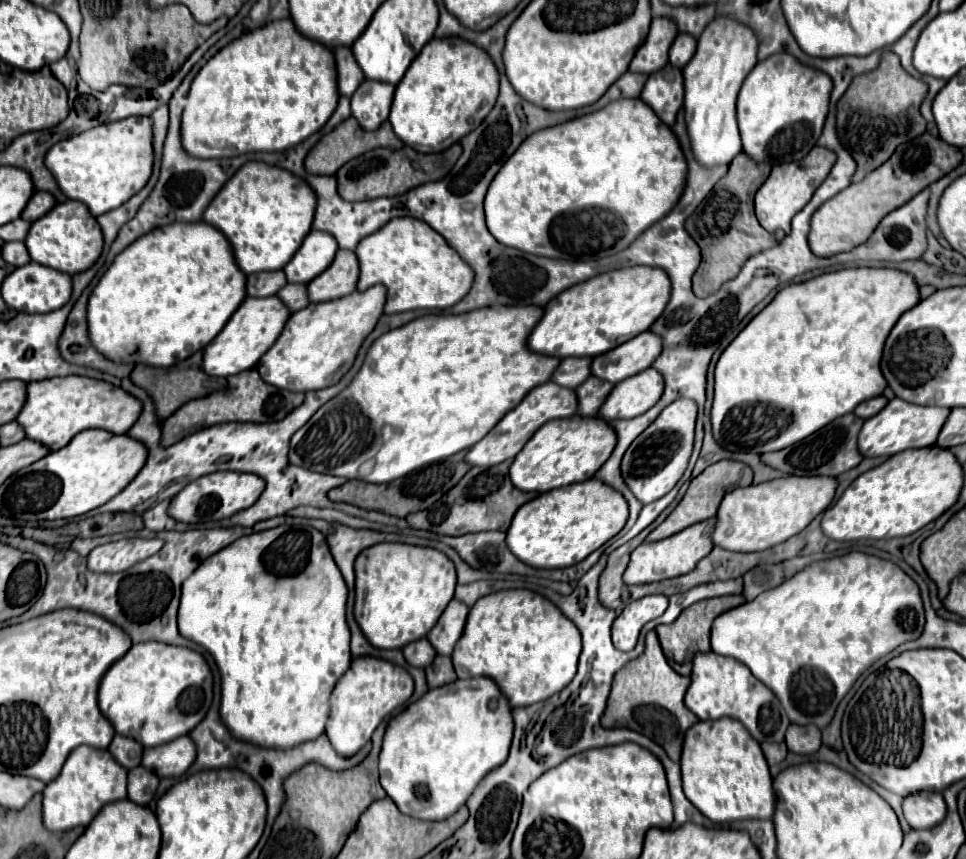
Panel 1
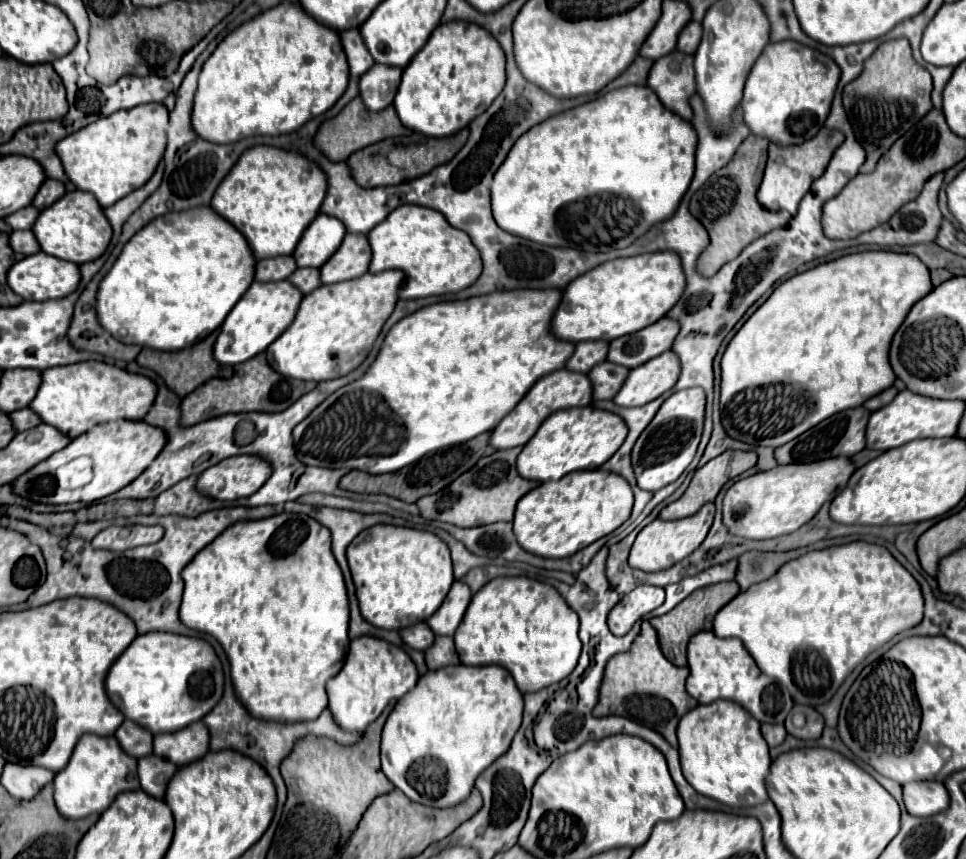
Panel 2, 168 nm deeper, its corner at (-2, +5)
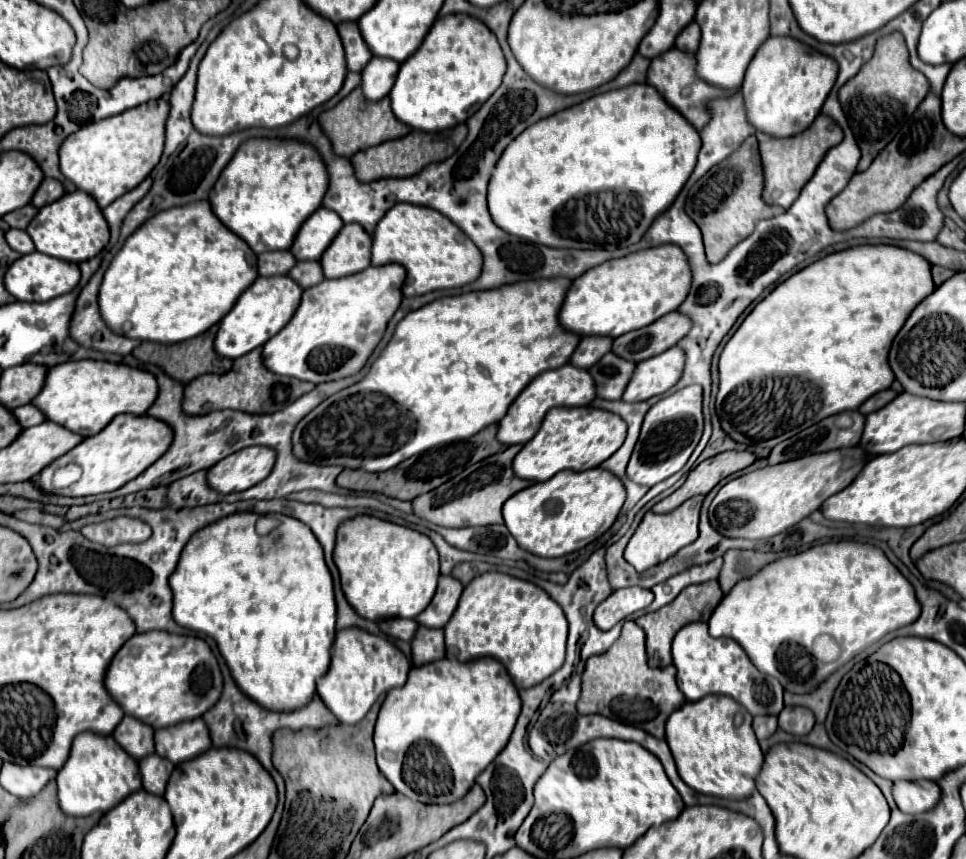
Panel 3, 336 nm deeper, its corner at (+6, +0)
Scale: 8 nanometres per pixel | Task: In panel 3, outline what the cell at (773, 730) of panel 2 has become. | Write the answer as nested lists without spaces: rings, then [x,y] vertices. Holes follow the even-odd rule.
[[[756,715],[754,717],[754,731],[756,731],[756,737],[758,739],[766,739],[770,737],[778,727],[778,719],[774,715],[766,717],[766,715]]]

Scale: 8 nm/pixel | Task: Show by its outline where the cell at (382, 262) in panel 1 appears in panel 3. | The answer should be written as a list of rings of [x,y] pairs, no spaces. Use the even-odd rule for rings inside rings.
[[[396,203],[376,225],[372,245],[372,265],[400,263],[406,267],[404,297],[424,295],[436,289],[452,289],[472,283],[482,269],[480,249],[448,217],[432,207]]]

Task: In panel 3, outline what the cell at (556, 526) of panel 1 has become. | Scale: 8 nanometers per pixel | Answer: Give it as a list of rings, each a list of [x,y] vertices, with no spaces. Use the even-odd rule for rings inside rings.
[[[602,467],[590,471],[560,471],[544,483],[534,483],[506,501],[502,513],[518,545],[538,557],[574,553],[604,535],[616,521],[626,499],[626,489],[614,473]]]

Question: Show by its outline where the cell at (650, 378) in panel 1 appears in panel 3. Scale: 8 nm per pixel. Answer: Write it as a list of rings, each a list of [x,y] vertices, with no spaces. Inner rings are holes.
[[[674,345],[670,347],[670,351],[664,351],[656,357],[640,361],[636,365],[636,371],[622,399],[634,403],[634,401],[646,401],[654,395],[666,393],[682,377],[684,359],[686,359],[684,351],[678,345]]]

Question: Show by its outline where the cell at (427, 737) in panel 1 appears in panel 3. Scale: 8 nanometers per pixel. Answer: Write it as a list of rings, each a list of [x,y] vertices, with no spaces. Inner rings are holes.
[[[482,657],[482,659],[474,659],[474,661],[466,661],[466,663],[456,663],[456,661],[448,661],[448,659],[438,659],[438,661],[432,661],[428,665],[422,665],[422,667],[412,667],[410,673],[408,673],[408,681],[398,687],[398,689],[390,689],[382,707],[380,707],[380,713],[378,713],[378,721],[376,721],[376,729],[374,729],[374,743],[376,743],[376,759],[378,759],[378,767],[380,771],[386,775],[386,779],[394,785],[396,791],[400,791],[402,795],[414,799],[414,801],[420,801],[420,803],[438,803],[438,805],[444,805],[444,803],[454,803],[458,801],[460,797],[464,797],[470,787],[474,785],[476,777],[494,761],[494,757],[506,747],[508,739],[510,739],[510,733],[516,725],[516,719],[520,715],[520,695],[518,695],[518,689],[514,687],[506,667],[496,661],[496,659],[490,659],[490,657]]]

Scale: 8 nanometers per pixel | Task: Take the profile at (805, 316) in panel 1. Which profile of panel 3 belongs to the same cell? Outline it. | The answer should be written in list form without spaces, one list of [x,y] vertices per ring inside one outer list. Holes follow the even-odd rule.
[[[858,245],[858,247],[850,247],[838,253],[830,253],[818,261],[814,261],[812,265],[804,267],[802,271],[794,273],[792,277],[788,277],[784,283],[780,283],[768,297],[764,297],[754,309],[752,313],[742,321],[742,325],[738,327],[738,331],[732,335],[732,339],[726,343],[722,355],[720,355],[720,393],[716,397],[716,413],[720,417],[722,429],[738,443],[746,443],[746,445],[760,445],[760,447],[768,447],[772,449],[774,445],[778,445],[780,441],[786,441],[790,437],[794,437],[796,433],[800,433],[802,429],[808,429],[810,425],[822,421],[824,417],[830,417],[834,413],[842,413],[842,411],[852,411],[858,409],[868,397],[872,397],[878,391],[884,391],[892,385],[894,381],[894,373],[888,365],[888,351],[890,345],[894,341],[894,337],[898,335],[898,331],[902,329],[904,321],[908,319],[908,315],[914,311],[914,307],[926,299],[932,291],[934,291],[934,281],[932,281],[932,273],[930,273],[930,263],[924,261],[922,255],[910,251],[910,249],[902,249],[902,247],[894,247],[894,245]],[[776,411],[788,411],[792,415],[792,419],[784,419],[784,417],[776,417]]]

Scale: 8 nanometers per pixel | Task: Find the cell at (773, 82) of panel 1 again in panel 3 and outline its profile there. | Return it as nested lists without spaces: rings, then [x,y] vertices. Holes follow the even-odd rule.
[[[768,37],[762,47],[756,51],[754,59],[750,61],[746,69],[746,77],[742,83],[742,95],[748,111],[748,121],[762,133],[770,133],[772,137],[792,137],[794,133],[802,133],[816,115],[822,109],[822,103],[826,101],[834,81],[838,75],[838,63],[828,57],[818,53],[816,49],[798,43],[794,37]]]

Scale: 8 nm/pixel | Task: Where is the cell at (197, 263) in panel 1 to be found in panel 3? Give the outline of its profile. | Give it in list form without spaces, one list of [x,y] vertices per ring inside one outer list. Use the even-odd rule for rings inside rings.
[[[194,201],[150,217],[126,239],[104,273],[98,303],[114,333],[174,343],[216,325],[256,277],[256,253],[218,221],[208,201]]]

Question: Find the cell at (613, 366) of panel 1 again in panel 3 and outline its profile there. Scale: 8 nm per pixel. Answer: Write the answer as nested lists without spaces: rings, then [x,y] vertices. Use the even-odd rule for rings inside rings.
[[[672,311],[652,325],[646,325],[642,329],[630,331],[626,335],[620,335],[614,339],[612,351],[620,357],[626,357],[630,361],[642,361],[650,359],[672,345],[676,345],[686,333],[692,329],[692,321],[688,315],[680,311]]]

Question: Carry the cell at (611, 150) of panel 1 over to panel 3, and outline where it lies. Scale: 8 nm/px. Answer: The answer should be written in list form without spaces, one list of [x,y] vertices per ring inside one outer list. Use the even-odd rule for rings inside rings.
[[[648,83],[592,95],[590,99],[536,121],[502,153],[490,185],[488,209],[500,229],[558,249],[620,249],[642,239],[658,213],[666,211],[690,173],[702,147],[698,131]]]

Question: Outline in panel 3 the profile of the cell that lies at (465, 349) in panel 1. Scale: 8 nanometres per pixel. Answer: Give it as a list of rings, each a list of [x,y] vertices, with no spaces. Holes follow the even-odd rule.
[[[568,277],[520,281],[490,291],[440,297],[410,311],[398,323],[390,343],[362,381],[328,397],[296,425],[292,435],[294,455],[316,465],[340,465],[374,473],[392,469],[400,461],[432,447],[468,439],[480,429],[498,423],[510,403],[538,373],[568,363],[580,343],[580,337],[566,331],[558,321],[570,283],[572,279]]]

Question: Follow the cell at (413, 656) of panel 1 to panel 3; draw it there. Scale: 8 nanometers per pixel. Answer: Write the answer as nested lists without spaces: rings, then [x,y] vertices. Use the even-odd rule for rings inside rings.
[[[386,619],[380,621],[378,627],[384,635],[394,637],[394,639],[402,639],[402,641],[410,641],[416,633],[416,621],[414,619]]]

